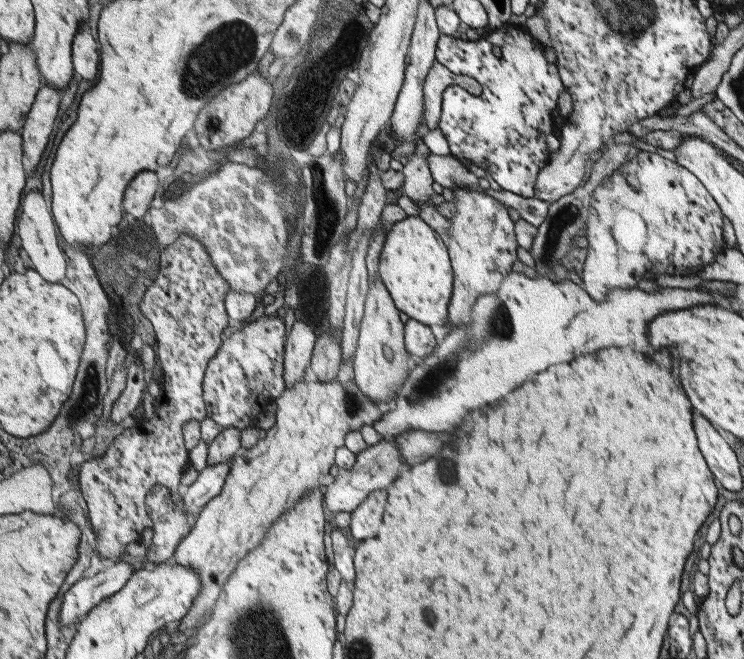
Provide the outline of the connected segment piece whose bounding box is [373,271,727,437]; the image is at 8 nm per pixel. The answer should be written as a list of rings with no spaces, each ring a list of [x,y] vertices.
[[[512,271],[504,276],[496,293],[478,297],[470,324],[450,327],[433,353],[422,358],[424,363],[414,365],[391,410],[373,427],[383,437],[396,437],[409,430],[446,432],[458,426],[474,408],[500,400],[522,386],[528,376],[544,372],[552,364],[572,362],[572,356],[594,354],[610,346],[630,346],[648,354],[644,326],[658,314],[694,304],[727,302],[714,291],[706,294],[701,286],[696,288],[662,288],[654,294],[639,288],[610,290],[606,302],[597,302],[571,280],[558,283],[552,276],[536,274],[532,279]]]

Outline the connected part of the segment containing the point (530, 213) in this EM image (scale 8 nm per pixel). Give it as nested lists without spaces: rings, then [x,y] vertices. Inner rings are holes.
[[[491,187],[484,190],[488,195],[492,195],[495,199],[498,199],[502,204],[511,206],[512,210],[516,213],[516,216],[526,220],[535,227],[542,224],[542,221],[548,214],[551,202],[538,199],[535,196],[532,198],[526,198],[520,196],[514,192],[502,189],[502,191],[496,191]]]

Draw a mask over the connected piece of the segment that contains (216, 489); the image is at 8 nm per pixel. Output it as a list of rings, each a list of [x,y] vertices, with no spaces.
[[[231,461],[220,464],[207,464],[192,485],[182,491],[183,507],[192,520],[223,489]]]

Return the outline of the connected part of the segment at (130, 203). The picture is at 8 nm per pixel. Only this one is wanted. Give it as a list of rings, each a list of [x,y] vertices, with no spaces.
[[[142,171],[138,173],[138,178],[134,177],[134,182],[130,181],[128,192],[127,209],[132,216],[144,218],[149,211],[148,206],[156,196],[158,190],[158,177],[155,172]]]

